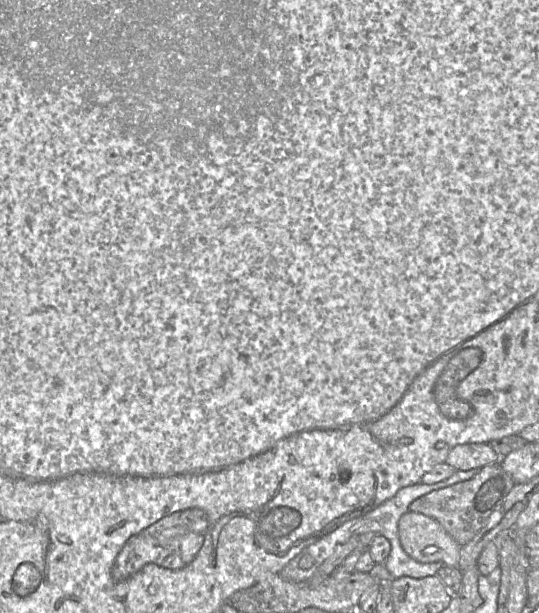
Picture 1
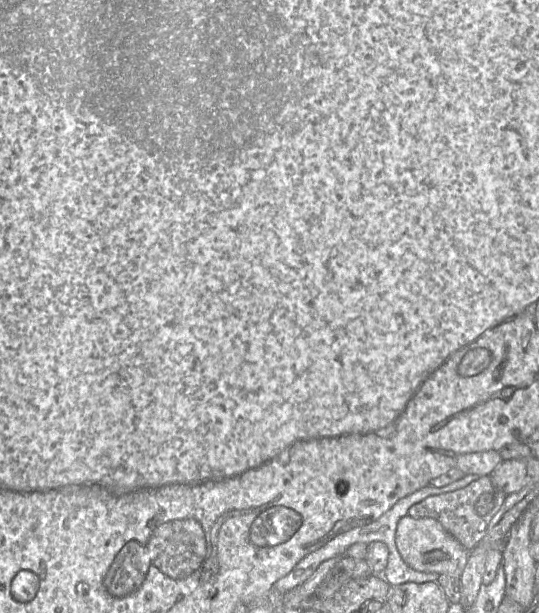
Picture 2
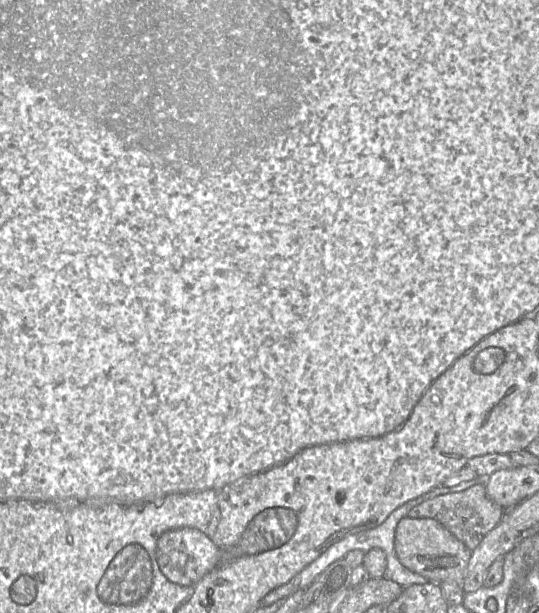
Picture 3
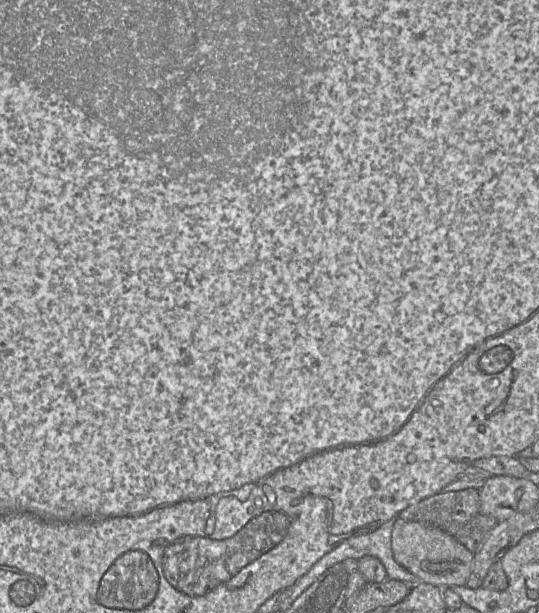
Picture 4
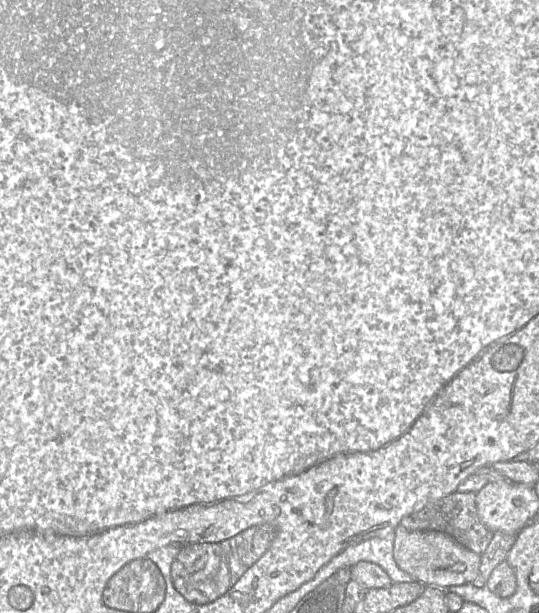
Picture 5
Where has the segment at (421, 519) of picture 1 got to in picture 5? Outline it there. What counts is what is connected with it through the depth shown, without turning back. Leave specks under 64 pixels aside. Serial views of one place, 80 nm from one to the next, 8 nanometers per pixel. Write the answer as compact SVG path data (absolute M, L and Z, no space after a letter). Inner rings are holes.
M398 525L395 528L393 556L400 569L425 586L447 589L472 583L479 573L481 556L459 544L440 531L409 531Z

